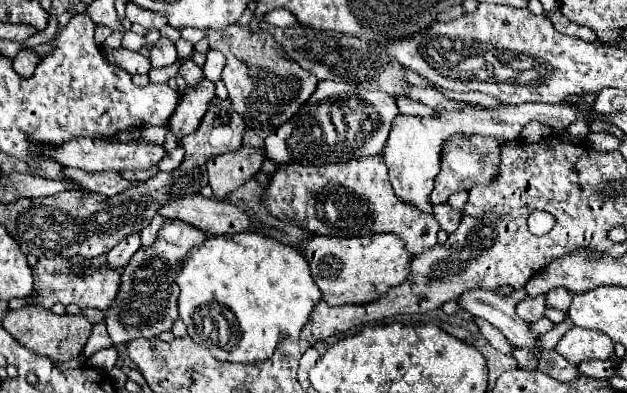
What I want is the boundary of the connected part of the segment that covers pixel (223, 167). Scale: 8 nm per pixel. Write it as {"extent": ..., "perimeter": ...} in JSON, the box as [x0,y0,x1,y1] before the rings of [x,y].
{"extent":[207,147,265,199],"perimeter":[[[239,147],[237,151],[207,159],[207,173],[213,197],[225,199],[255,173],[259,173],[263,161],[265,153],[255,147]]]}

